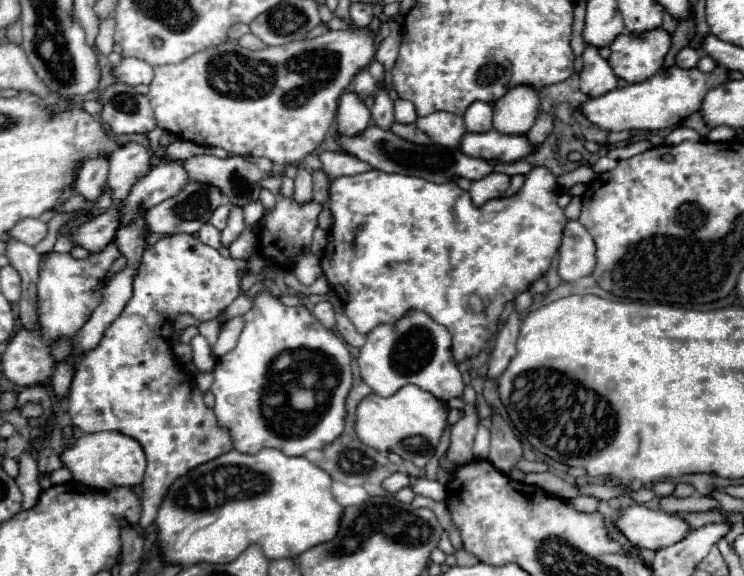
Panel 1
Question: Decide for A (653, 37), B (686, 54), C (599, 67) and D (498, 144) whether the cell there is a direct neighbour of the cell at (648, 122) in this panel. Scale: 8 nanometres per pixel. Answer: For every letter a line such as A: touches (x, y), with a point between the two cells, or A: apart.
A: touches (644, 80)
B: touches (684, 68)
C: touches (604, 93)
D: apart

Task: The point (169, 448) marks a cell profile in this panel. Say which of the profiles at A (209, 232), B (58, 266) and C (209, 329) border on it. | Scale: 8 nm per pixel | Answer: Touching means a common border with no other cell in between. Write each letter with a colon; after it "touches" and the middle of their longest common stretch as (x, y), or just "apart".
A: touches (209, 245)
B: touches (62, 336)
C: touches (211, 319)

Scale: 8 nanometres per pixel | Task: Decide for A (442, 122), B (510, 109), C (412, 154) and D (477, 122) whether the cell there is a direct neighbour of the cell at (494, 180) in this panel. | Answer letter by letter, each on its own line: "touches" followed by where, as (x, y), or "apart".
A: apart
B: apart
C: touches (483, 177)
D: apart

